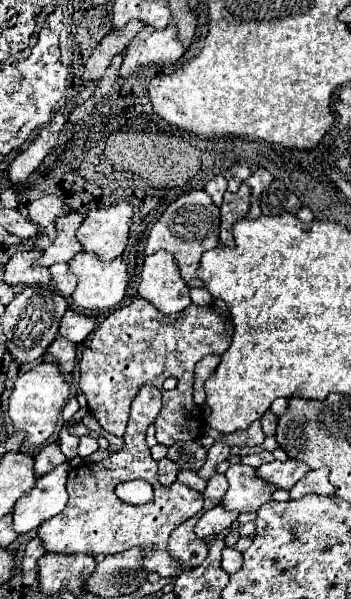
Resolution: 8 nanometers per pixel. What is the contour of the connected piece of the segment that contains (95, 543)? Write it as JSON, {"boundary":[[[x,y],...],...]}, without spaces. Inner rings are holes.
{"boundary":[[[141,387],[139,395],[131,405],[131,417],[125,431],[125,447],[119,453],[109,455],[99,463],[85,463],[69,473],[67,479],[67,493],[69,501],[67,507],[47,519],[37,529],[43,545],[51,553],[85,553],[85,555],[113,555],[121,553],[131,547],[143,547],[145,559],[143,567],[147,571],[157,571],[161,577],[177,577],[181,573],[181,565],[175,557],[169,555],[167,545],[171,531],[179,527],[179,523],[187,521],[203,507],[203,495],[183,483],[175,483],[171,487],[163,487],[157,477],[157,463],[153,461],[145,431],[149,425],[155,423],[161,411],[161,391],[155,387]],[[129,479],[143,479],[153,485],[153,499],[145,505],[129,505],[115,495],[115,487]]]}

